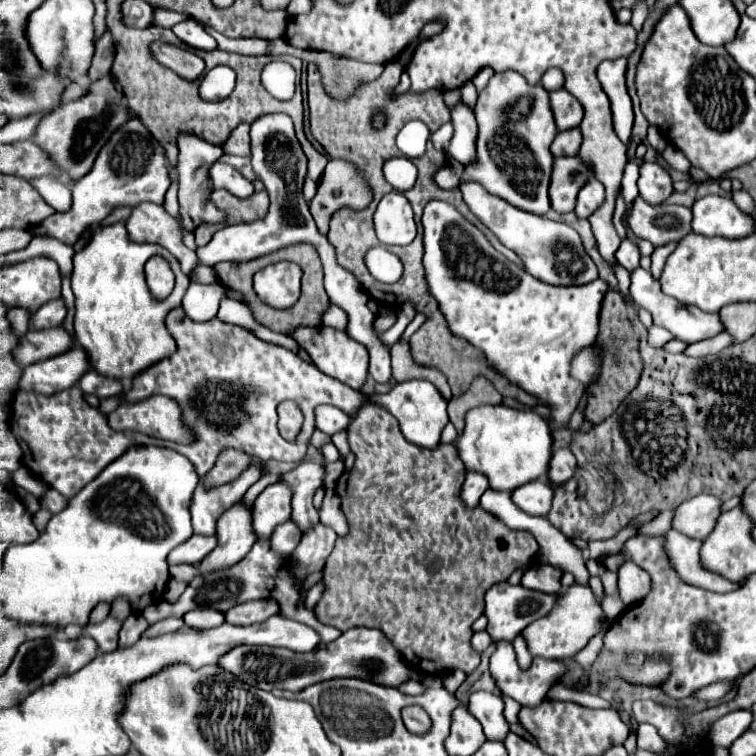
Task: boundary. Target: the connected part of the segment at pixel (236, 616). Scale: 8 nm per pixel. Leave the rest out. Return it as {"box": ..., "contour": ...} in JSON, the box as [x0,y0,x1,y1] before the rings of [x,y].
{"box":[225,600,281,626],"contour":[[[251,600],[251,602],[243,602],[243,604],[229,608],[225,612],[225,622],[247,626],[247,624],[265,622],[267,618],[271,618],[279,612],[281,612],[281,608],[275,600]]]}

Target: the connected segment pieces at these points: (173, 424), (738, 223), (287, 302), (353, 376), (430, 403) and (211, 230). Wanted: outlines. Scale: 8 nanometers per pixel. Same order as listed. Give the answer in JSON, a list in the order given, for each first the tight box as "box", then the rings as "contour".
[{"box":[109,396,195,444],"contour":[[[151,396],[143,402],[137,404],[127,404],[123,402],[113,414],[109,414],[109,426],[113,430],[131,430],[131,432],[141,432],[153,438],[174,441],[181,444],[189,444],[195,439],[193,428],[183,424],[183,408],[179,406],[177,400],[171,400],[167,396]]]},{"box":[691,196,753,238],"contour":[[[703,196],[695,200],[691,226],[693,232],[703,236],[745,238],[753,234],[753,218],[725,196]]]},{"box":[255,264,303,308],"contour":[[[271,264],[255,274],[255,294],[271,308],[291,308],[301,294],[303,270],[299,264]]]},{"box":[291,328,369,390],"contour":[[[299,328],[291,334],[301,348],[307,350],[307,354],[311,356],[313,364],[325,372],[327,376],[335,378],[335,380],[341,380],[343,384],[351,386],[353,390],[361,390],[361,386],[365,384],[367,380],[367,364],[369,364],[369,352],[363,344],[351,340],[345,336],[345,332],[335,332],[333,328]]]},{"box":[375,380,449,448],"contour":[[[409,380],[409,382],[395,384],[391,388],[391,392],[387,392],[387,394],[375,394],[375,404],[387,408],[399,420],[403,436],[411,444],[417,444],[423,448],[435,448],[441,440],[441,432],[443,432],[445,424],[449,422],[447,402],[437,392],[437,388],[427,380]]]},{"box":[195,224,219,246],"contour":[[[199,224],[199,226],[195,228],[195,242],[197,242],[199,246],[207,244],[207,242],[211,240],[211,236],[217,232],[217,228],[219,228],[219,224]]]}]

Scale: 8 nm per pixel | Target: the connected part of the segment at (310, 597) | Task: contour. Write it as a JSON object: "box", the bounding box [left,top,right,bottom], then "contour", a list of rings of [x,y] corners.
{"box":[305,578,323,608],"contour":[[[307,578],[307,580],[311,580],[313,584],[311,584],[311,588],[307,590],[307,598],[305,598],[305,608],[313,608],[313,606],[317,604],[317,600],[319,600],[321,592],[323,592],[323,586],[321,586],[321,584],[315,584],[315,578]]]}

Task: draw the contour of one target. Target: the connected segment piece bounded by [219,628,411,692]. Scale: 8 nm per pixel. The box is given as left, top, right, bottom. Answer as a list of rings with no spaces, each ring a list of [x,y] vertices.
[[[351,628],[343,632],[339,640],[331,644],[319,644],[311,652],[293,652],[289,648],[271,648],[271,646],[239,646],[227,652],[219,660],[219,666],[255,688],[261,690],[281,688],[291,692],[299,692],[311,684],[329,678],[355,676],[361,680],[371,680],[375,684],[399,686],[411,676],[401,654],[393,648],[393,644],[385,638],[385,634],[375,628]]]

